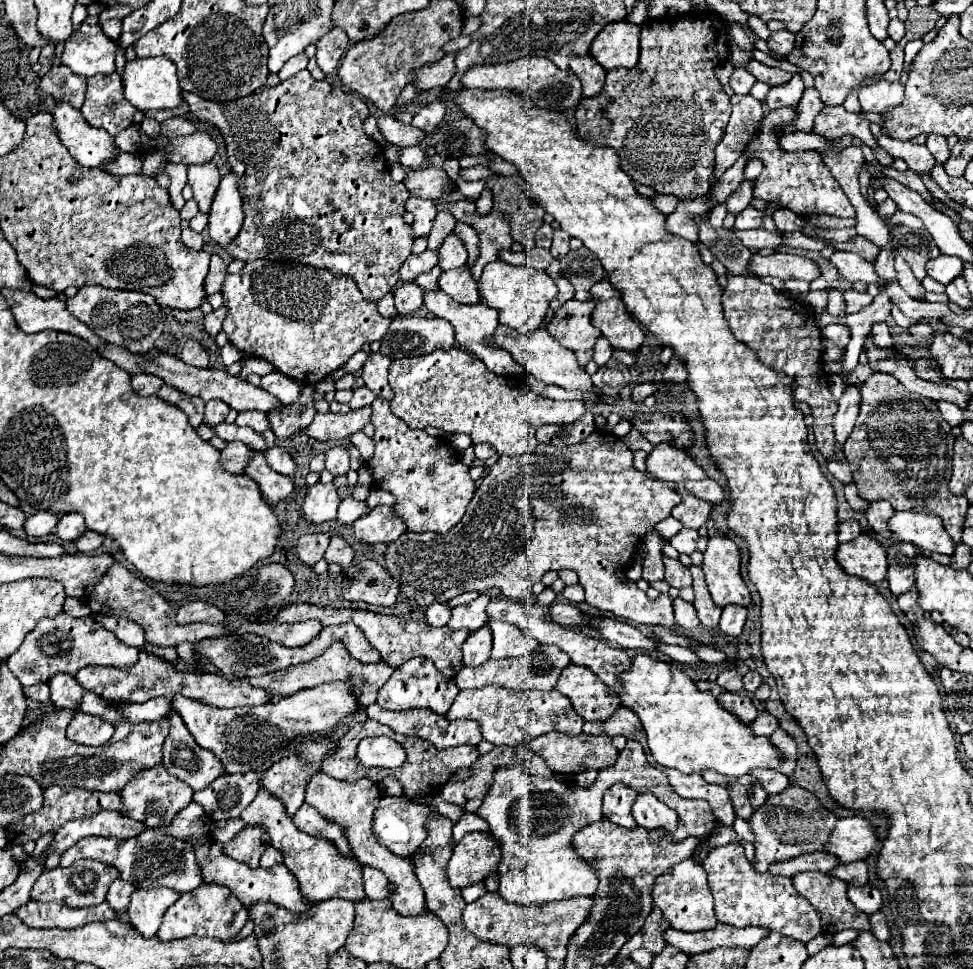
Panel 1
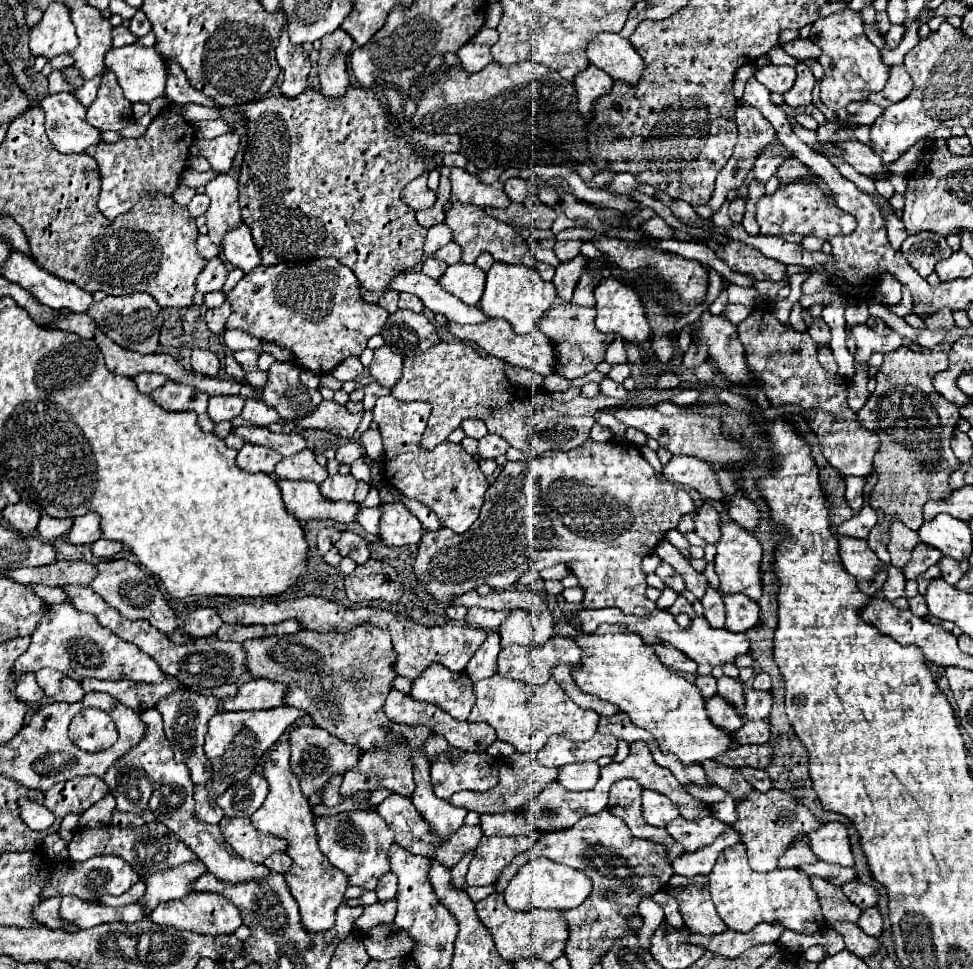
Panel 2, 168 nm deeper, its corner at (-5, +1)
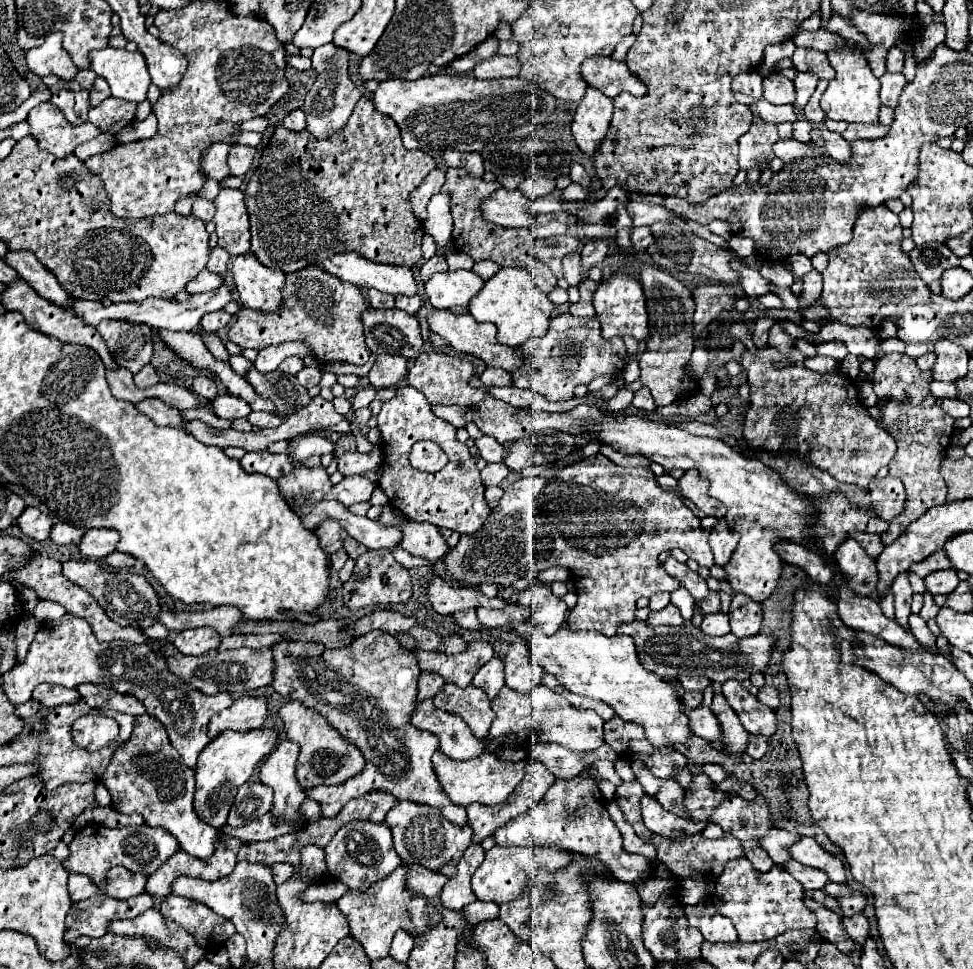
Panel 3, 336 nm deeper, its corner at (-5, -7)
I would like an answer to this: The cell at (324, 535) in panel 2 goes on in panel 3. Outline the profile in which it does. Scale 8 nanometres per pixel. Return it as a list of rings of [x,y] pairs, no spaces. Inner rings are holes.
[[[325,520],[317,526],[315,530],[321,538],[321,548],[327,552],[327,554],[333,554],[337,550],[343,548],[343,540],[347,538],[343,526],[337,522],[337,520]]]

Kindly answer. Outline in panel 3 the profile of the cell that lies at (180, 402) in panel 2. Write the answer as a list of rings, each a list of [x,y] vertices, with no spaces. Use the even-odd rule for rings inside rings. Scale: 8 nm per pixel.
[[[147,398],[135,404],[135,408],[143,414],[147,414],[155,424],[159,426],[175,426],[179,428],[181,424],[185,424],[185,420],[181,418],[181,412],[177,408],[169,408],[167,404],[163,404],[157,398]]]

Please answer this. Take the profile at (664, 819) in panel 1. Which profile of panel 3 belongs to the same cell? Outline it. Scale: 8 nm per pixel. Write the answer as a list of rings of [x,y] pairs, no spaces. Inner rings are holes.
[[[643,796],[641,798],[641,816],[645,826],[665,838],[681,838],[681,836],[691,836],[697,834],[699,830],[703,830],[707,826],[707,822],[691,822],[687,818],[681,818],[669,810],[665,810],[655,798],[651,796]]]

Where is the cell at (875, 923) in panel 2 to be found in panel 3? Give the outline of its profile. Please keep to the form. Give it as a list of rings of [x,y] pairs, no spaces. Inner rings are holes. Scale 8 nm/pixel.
[[[853,914],[849,918],[843,918],[843,928],[853,942],[865,944],[865,940],[869,936],[869,922],[863,914]]]

